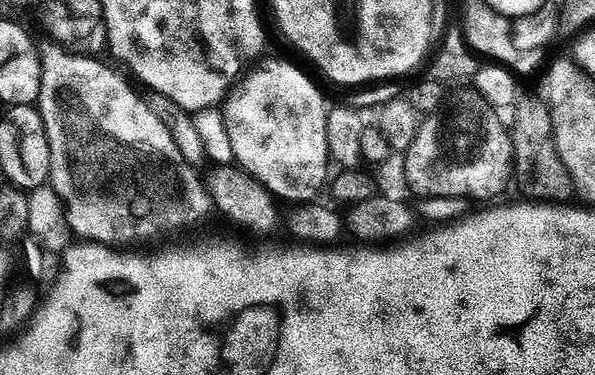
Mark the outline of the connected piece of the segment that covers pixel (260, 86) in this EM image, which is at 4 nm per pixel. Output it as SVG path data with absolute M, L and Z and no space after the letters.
M266 60L238 81L221 108L235 164L280 201L311 202L329 180L325 138L329 103L297 65L287 60Z

